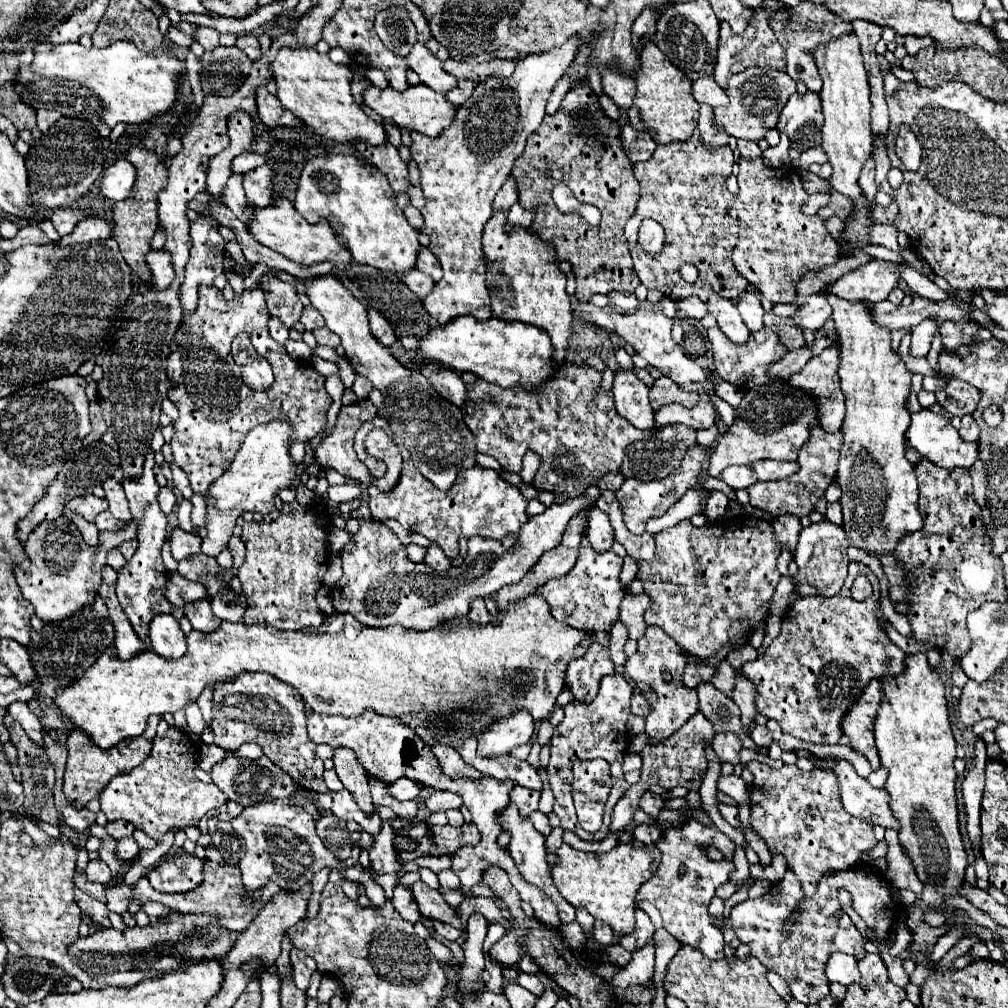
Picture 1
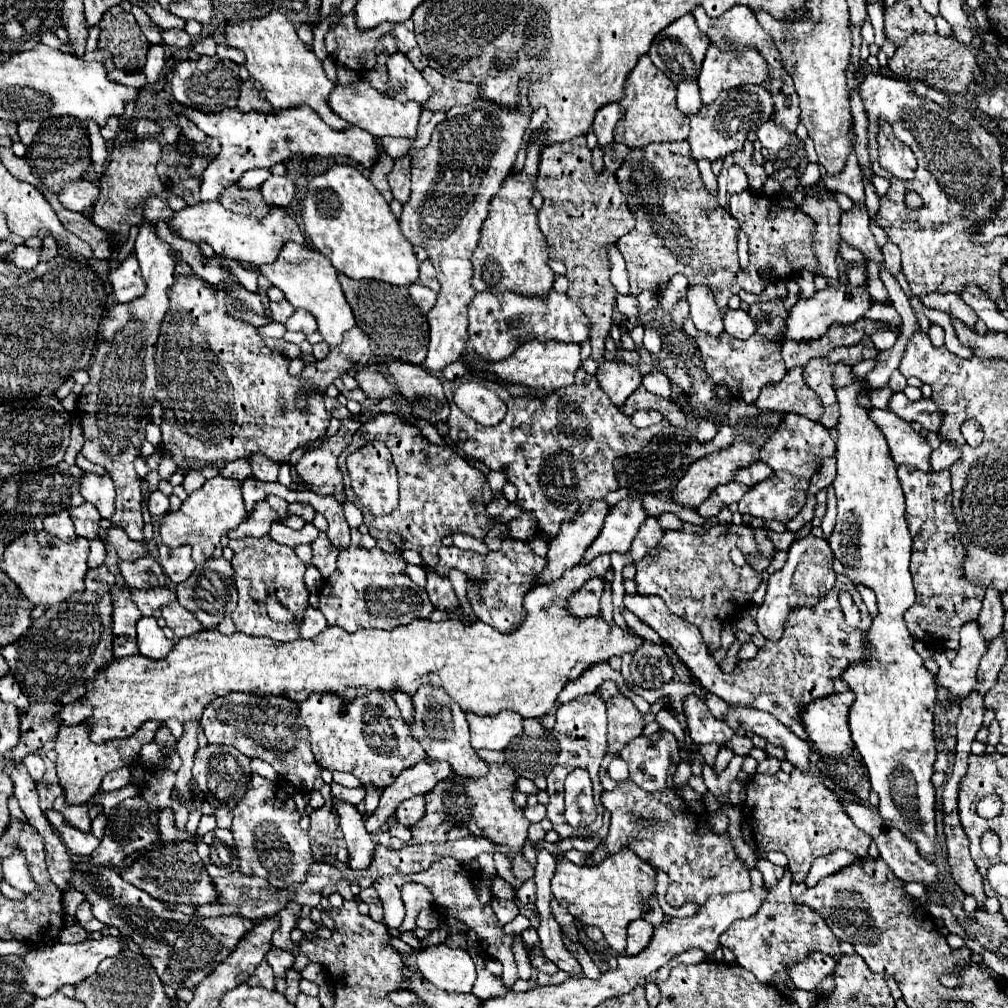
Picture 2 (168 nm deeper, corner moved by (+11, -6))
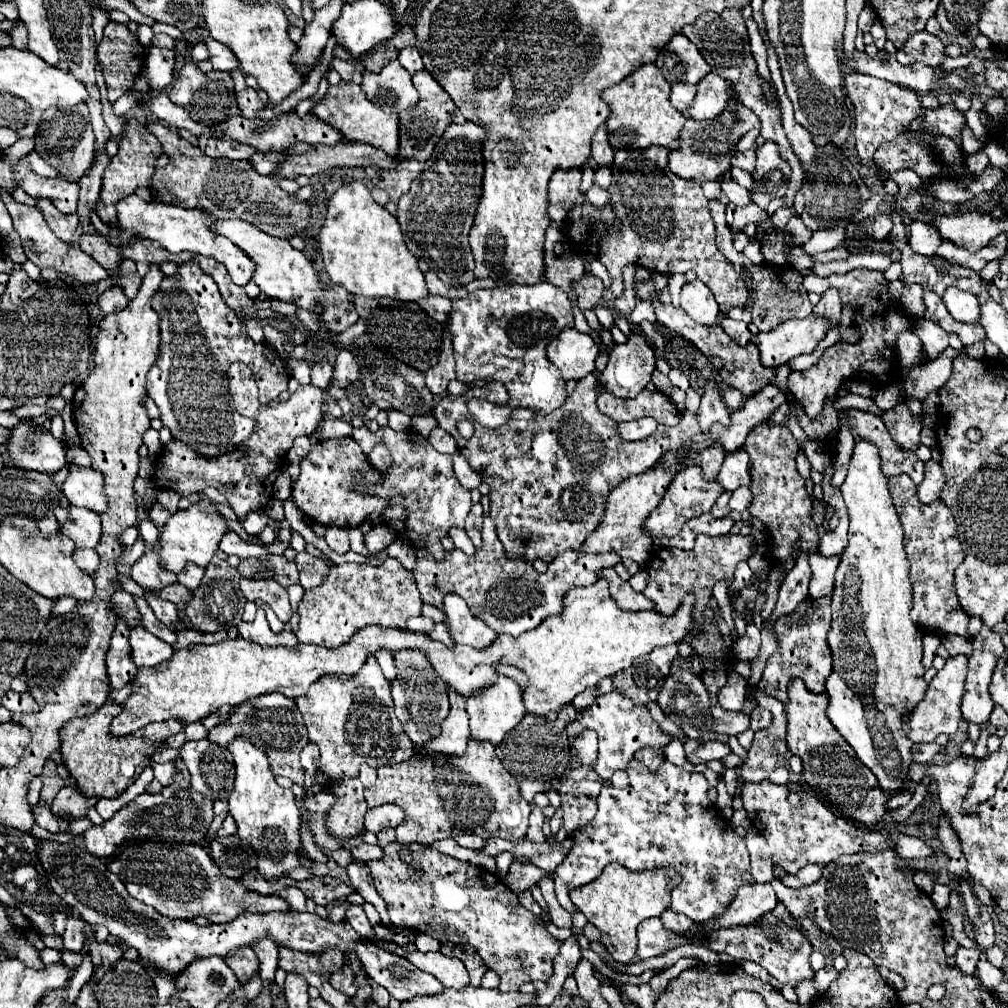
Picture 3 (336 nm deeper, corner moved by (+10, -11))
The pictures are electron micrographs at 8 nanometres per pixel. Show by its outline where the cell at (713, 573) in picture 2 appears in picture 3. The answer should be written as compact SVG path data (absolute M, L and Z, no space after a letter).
M699 534L695 540L695 548L691 552L679 550L679 548L665 548L651 554L649 560L649 584L643 590L643 594L655 604L659 612L665 616L671 616L685 594L693 592L697 596L697 604L693 610L693 624L703 618L703 612L707 608L707 602L711 598L713 586L719 580L733 580L733 572L741 560L747 560L751 556L751 546L755 544L753 536L735 536L727 534L723 538L707 538L705 534Z

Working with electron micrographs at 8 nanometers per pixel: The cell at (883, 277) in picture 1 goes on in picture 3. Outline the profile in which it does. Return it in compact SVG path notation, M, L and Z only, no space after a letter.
M805 318L783 322L769 332L759 332L751 342L759 348L759 362L765 368L779 368L799 354L811 354L829 326L823 318Z

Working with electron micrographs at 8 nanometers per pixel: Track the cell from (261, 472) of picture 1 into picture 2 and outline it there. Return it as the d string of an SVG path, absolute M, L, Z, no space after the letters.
M216 475L214 479L208 479L198 491L190 493L178 511L170 511L162 517L160 539L168 547L190 545L194 563L202 565L202 561L208 561L212 557L212 551L220 543L220 537L236 529L246 519L246 515L248 513L242 497L242 481L238 481L236 477Z

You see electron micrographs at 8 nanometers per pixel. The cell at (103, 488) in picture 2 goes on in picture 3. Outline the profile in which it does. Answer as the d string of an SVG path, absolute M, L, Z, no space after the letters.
M69 464L69 476L63 484L63 494L73 506L83 506L99 514L107 510L107 500L103 494L103 478L93 468Z

